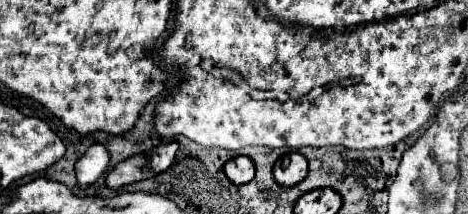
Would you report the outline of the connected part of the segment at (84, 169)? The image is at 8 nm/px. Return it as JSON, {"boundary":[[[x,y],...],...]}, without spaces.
{"boundary":[[[93,144],[89,150],[77,160],[75,164],[75,174],[77,182],[81,188],[93,184],[109,166],[109,152],[105,150],[103,144]]]}

